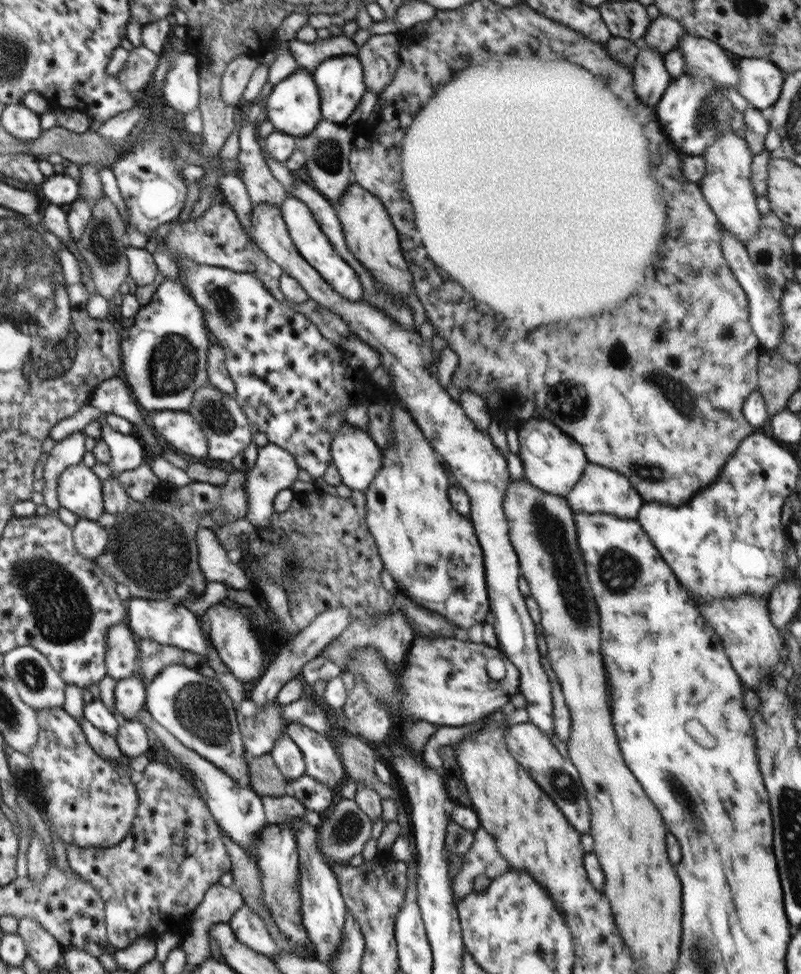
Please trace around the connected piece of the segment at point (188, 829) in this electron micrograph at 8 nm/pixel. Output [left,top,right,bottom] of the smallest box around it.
[66,761,232,949]

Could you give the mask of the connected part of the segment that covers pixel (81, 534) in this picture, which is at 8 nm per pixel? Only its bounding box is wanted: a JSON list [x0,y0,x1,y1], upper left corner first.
[72,518,108,560]

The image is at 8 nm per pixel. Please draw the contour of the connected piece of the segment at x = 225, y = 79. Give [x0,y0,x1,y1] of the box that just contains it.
[221,55,258,108]

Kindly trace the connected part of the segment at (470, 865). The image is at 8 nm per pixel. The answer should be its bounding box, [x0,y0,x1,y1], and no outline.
[452,827,510,898]

